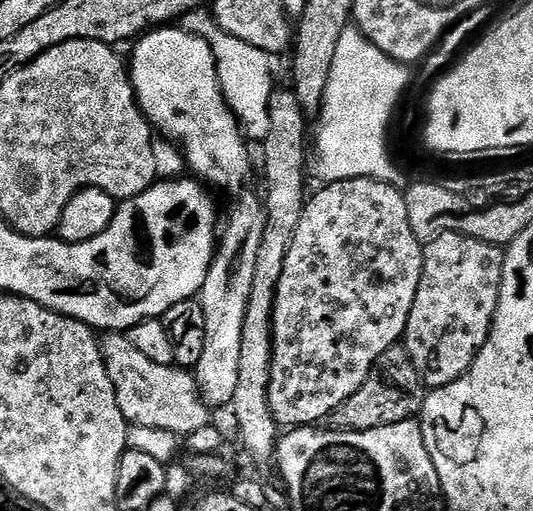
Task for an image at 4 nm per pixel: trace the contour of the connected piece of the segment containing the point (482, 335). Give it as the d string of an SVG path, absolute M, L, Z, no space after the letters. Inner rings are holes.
M441 231L435 239L427 240L424 248L422 281L418 281L414 309L410 309L410 321L406 325L402 340L425 388L445 387L458 381L458 377L468 372L470 365L478 357L482 345L486 345L492 328L492 319L498 309L504 252L503 246L453 231Z

